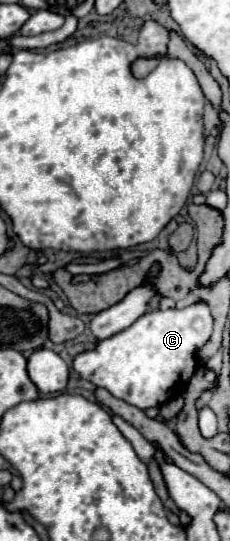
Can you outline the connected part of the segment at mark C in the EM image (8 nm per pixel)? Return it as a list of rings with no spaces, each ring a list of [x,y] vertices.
[[[195,302],[183,310],[153,310],[119,334],[97,342],[95,350],[81,352],[75,358],[73,368],[81,378],[109,390],[115,398],[147,410],[151,406],[161,406],[183,392],[191,376],[197,372],[197,350],[211,338],[211,330],[211,310],[205,302]]]

